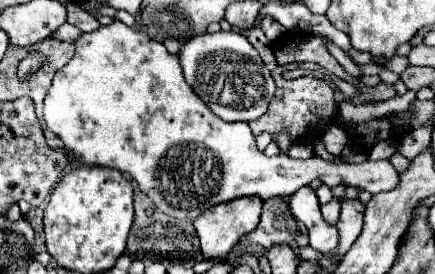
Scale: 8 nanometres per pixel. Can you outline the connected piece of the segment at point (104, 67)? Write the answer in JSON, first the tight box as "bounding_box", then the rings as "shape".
{"bounding_box":[43,19,399,221],"shape":[[[117,19],[93,33],[83,33],[75,41],[73,59],[53,77],[53,85],[45,97],[43,117],[47,129],[61,137],[61,141],[75,153],[77,161],[121,171],[123,175],[137,181],[141,191],[161,213],[175,219],[193,221],[205,207],[233,201],[243,195],[259,195],[261,199],[279,195],[289,197],[313,179],[321,179],[327,187],[335,187],[343,181],[345,185],[355,185],[369,193],[391,191],[399,185],[399,173],[389,161],[367,159],[363,163],[351,165],[343,161],[327,163],[321,157],[267,157],[255,147],[255,137],[247,123],[227,123],[219,119],[191,91],[183,79],[183,69],[177,55],[171,55],[163,43],[149,39],[145,31],[135,31]]]}

